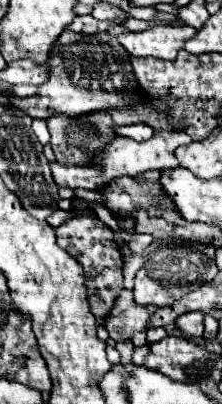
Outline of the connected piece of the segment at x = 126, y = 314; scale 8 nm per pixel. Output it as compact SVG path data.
M123 289L115 301L115 307L111 309L107 321L103 323L109 331L109 337L113 341L131 341L131 337L139 331L147 331L149 317L159 307L155 305L139 305L133 299L133 293Z

